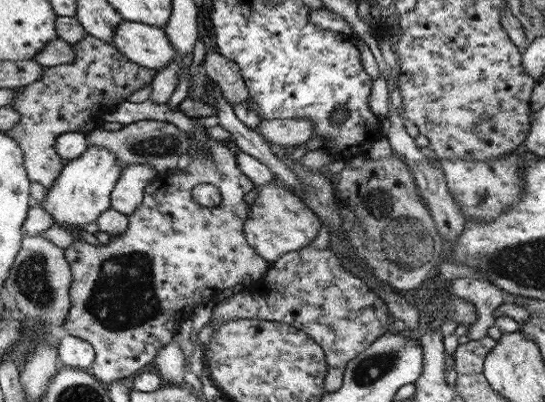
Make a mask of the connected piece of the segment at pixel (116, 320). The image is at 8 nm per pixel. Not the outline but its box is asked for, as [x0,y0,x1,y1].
[62,126,271,384]

